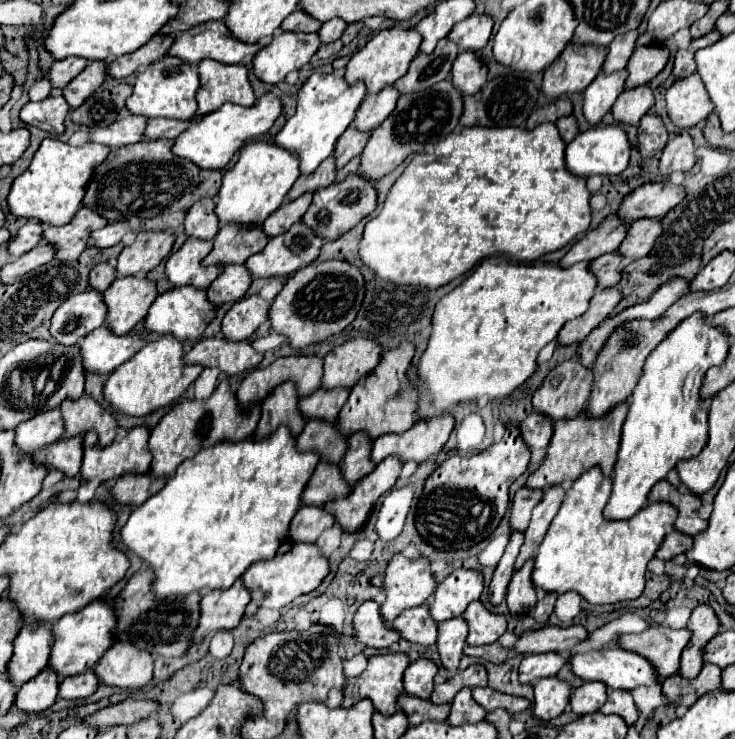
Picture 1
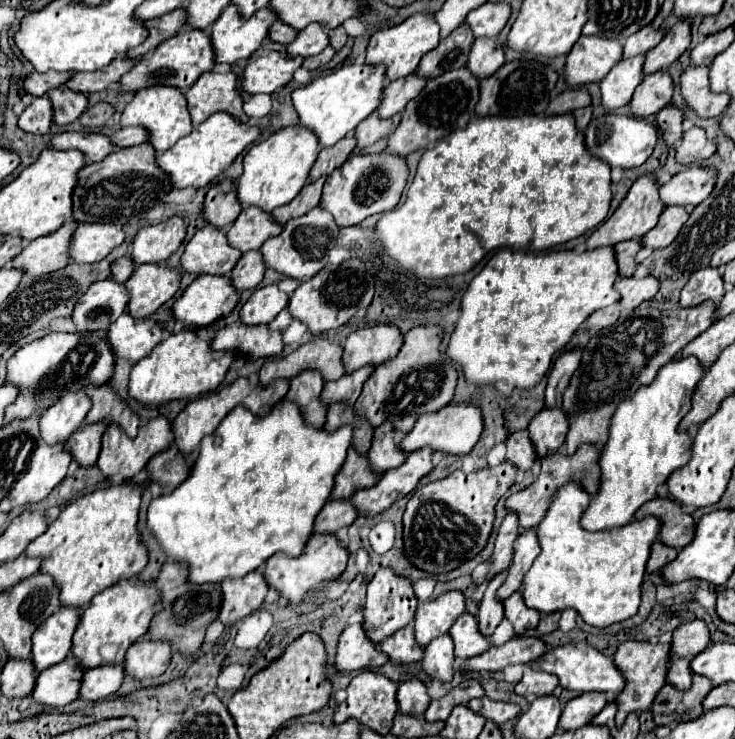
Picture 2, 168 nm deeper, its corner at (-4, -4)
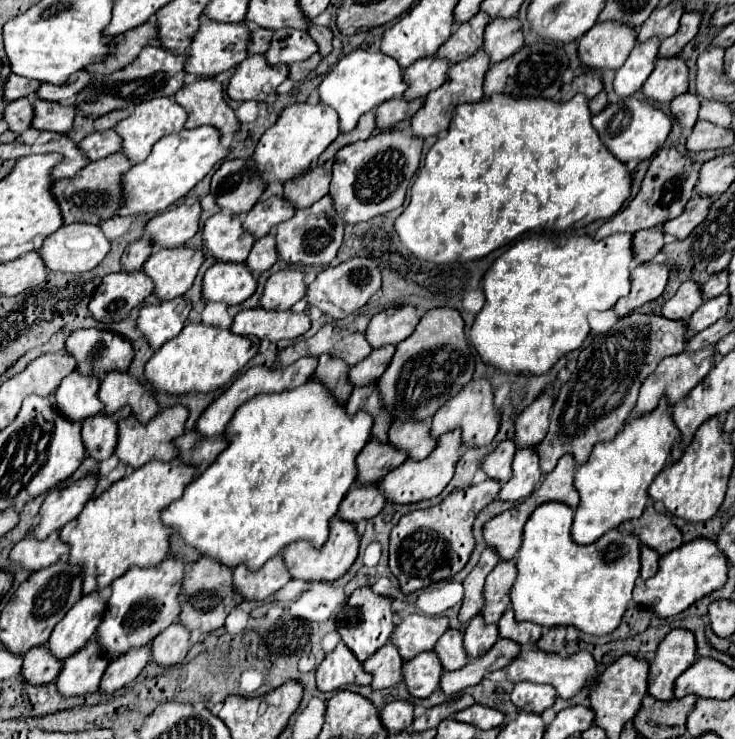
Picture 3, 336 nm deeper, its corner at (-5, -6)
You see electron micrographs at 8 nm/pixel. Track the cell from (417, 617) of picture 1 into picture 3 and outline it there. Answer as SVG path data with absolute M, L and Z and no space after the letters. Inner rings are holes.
M393 643L383 645L371 657L367 657L367 661L363 661L365 671L373 675L373 683L371 683L373 689L385 689L399 683L403 675L403 665L405 661L399 655L397 645Z

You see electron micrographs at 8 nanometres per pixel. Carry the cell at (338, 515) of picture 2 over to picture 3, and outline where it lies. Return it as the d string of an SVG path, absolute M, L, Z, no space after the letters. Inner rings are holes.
M355 485L339 505L337 517L349 523L375 517L385 505L383 495L377 491L377 485Z

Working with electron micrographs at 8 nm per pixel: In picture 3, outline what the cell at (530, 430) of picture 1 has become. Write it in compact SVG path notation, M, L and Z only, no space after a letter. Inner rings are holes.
M505 439L505 441L501 441L501 443L497 445L497 449L495 449L489 457L485 457L485 459L481 461L481 467L485 469L485 473L487 473L489 477L499 479L501 483L505 483L505 481L509 481L511 475L513 475L511 465L513 465L515 453L517 453L515 443L513 443L511 439Z

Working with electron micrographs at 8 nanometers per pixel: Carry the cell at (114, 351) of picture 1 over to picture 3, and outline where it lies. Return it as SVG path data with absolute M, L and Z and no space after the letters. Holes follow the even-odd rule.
M183 297L165 303L151 303L147 307L141 307L135 329L147 339L149 347L157 351L163 343L173 339L183 329L189 309L191 305Z

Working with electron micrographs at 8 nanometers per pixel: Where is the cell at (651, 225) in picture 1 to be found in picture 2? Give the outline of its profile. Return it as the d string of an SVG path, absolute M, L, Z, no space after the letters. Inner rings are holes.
M680 205L668 207L662 215L660 221L654 229L650 229L648 235L642 237L642 243L650 249L660 249L660 247L668 247L680 233L680 229L684 227L684 221L688 221L688 209L682 209Z

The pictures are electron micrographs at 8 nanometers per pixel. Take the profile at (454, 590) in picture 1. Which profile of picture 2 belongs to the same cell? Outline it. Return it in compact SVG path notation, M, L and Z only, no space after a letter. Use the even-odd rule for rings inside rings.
M458 591L444 593L434 601L418 605L414 617L416 643L424 647L432 639L448 633L460 613L464 613L464 595Z

